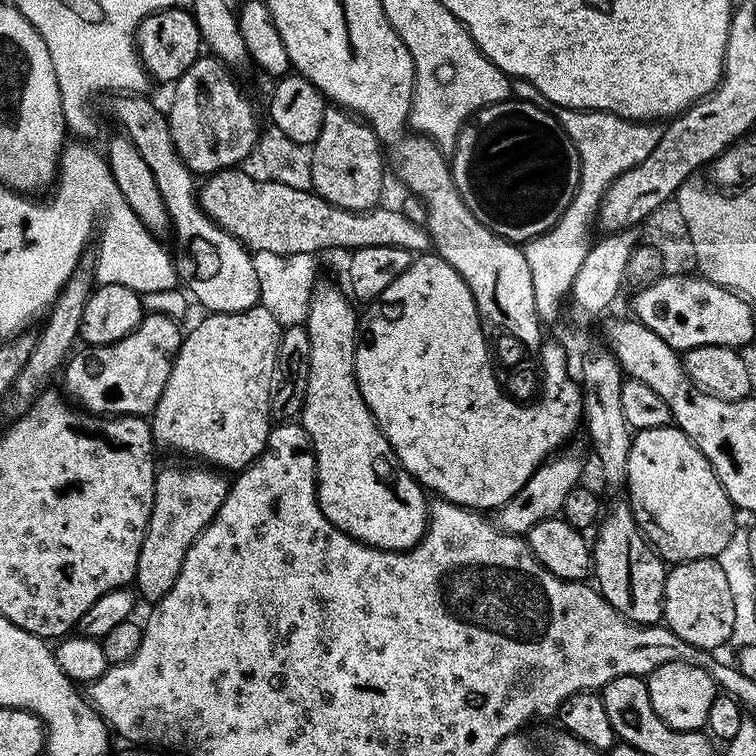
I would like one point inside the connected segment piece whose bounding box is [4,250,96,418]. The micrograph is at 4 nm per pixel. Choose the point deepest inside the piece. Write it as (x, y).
(53, 343)

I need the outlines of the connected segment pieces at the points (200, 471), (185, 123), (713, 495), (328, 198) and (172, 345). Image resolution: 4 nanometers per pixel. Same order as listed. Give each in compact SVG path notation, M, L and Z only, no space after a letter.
M208 466L196 467L200 468L161 467L156 473L154 506L146 534L142 538L134 581L135 591L141 601L155 602L162 599L170 586L178 582L178 574L190 546L216 517L222 502L228 497L229 481L224 481L225 477L219 471Z
M201 56L173 87L166 112L168 125L175 148L193 175L209 176L233 169L256 147L256 114L233 77L215 57Z
M669 426L642 430L632 437L630 446L630 462L628 463L628 478L626 503L632 510L634 522L640 528L644 539L656 549L656 555L665 562L681 564L687 560L711 560L723 557L728 543L732 540L732 531L736 528L737 509L732 507L726 490L722 490L722 482L718 482L718 474L710 466L710 462L686 438L681 428Z
M335 106L329 107L322 118L322 134L318 136L316 143L311 145L311 147L313 152L313 186L311 191L315 195L321 196L326 203L332 204L336 208L344 208L348 212L370 212L381 203L380 191L384 188L384 156L380 153L382 151L381 142L369 124Z
M149 311L126 338L113 344L88 346L85 352L69 355L62 368L63 391L89 414L147 417L158 406L162 390L166 390L166 378L170 378L181 339L179 326L166 313Z

